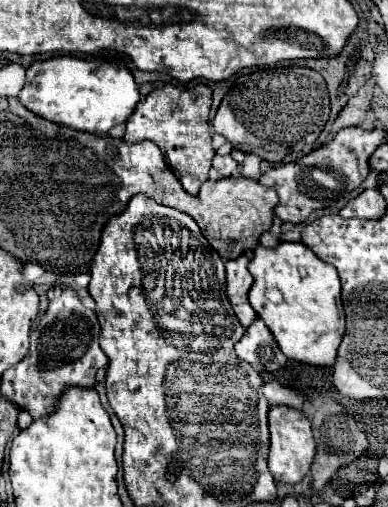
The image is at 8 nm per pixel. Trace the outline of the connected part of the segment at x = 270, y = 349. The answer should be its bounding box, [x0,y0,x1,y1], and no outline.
[235,319,287,373]

